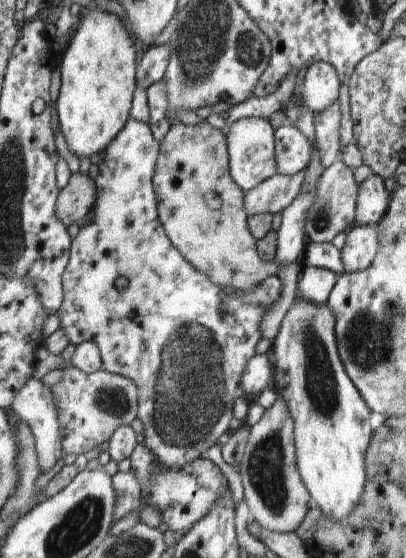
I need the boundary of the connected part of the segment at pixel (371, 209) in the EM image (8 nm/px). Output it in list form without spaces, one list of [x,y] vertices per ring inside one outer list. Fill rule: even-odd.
[[[373,173],[359,184],[355,222],[376,226],[386,214],[389,202],[390,192],[385,187],[385,179]]]

